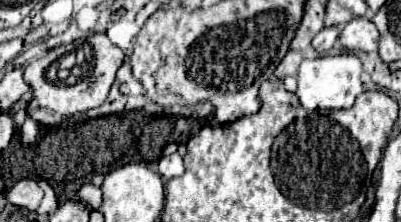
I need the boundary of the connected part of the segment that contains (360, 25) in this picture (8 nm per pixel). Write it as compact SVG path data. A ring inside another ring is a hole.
M356 18L348 22L340 32L340 46L344 50L362 50L374 52L378 50L378 30L368 18Z

